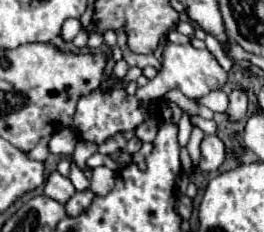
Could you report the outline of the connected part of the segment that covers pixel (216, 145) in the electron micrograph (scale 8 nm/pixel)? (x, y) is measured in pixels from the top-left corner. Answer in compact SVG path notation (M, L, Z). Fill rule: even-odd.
M206 136L202 140L202 158L198 166L194 168L196 174L202 172L214 172L220 168L220 164L226 160L226 148L224 142L218 136Z

